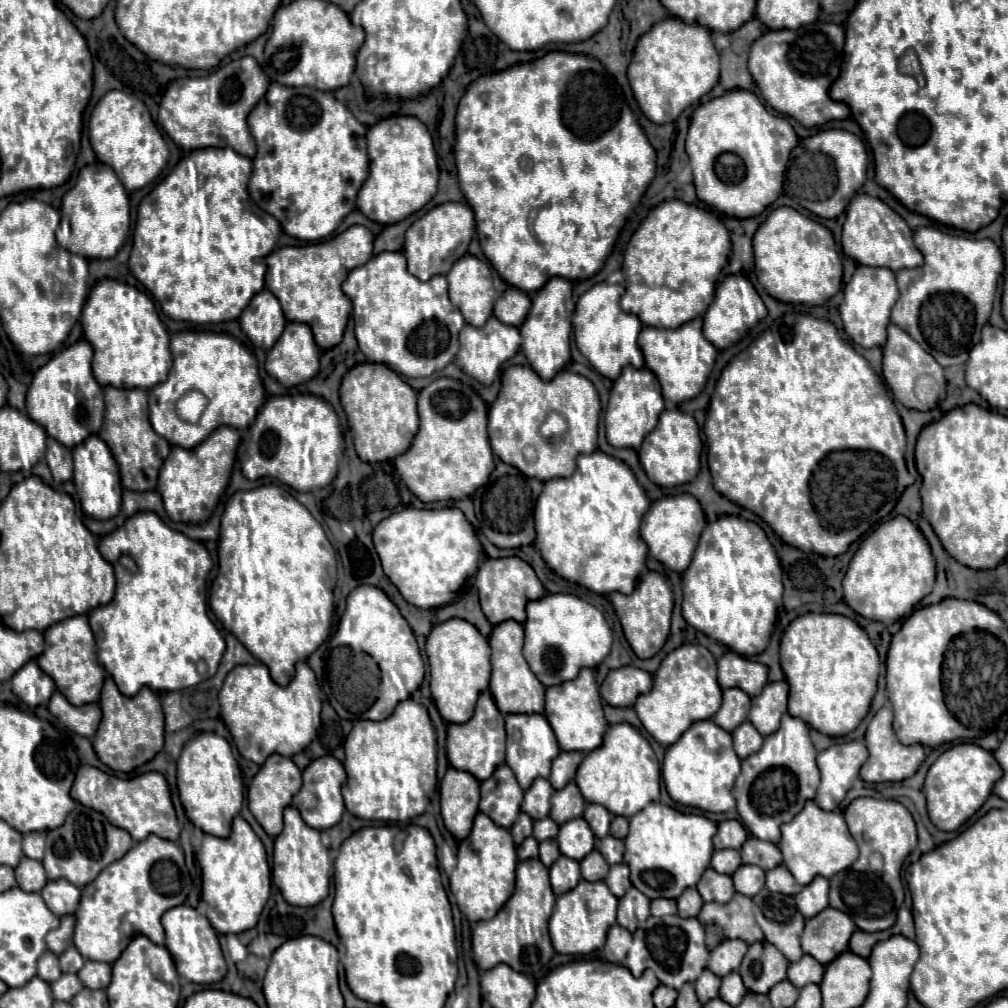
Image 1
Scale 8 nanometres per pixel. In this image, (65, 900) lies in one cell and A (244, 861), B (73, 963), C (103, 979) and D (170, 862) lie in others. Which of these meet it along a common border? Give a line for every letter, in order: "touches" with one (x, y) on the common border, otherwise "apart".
A: apart
B: apart
C: apart
D: touches (79, 901)

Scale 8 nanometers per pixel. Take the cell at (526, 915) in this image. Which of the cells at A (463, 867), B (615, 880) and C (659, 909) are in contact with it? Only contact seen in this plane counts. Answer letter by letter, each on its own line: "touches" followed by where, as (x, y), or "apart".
A: touches (506, 901)
B: apart
C: apart

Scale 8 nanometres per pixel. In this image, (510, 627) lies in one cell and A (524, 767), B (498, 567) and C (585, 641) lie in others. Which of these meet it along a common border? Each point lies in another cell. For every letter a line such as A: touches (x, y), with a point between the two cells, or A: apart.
A: touches (523, 713)
B: touches (509, 619)
C: touches (527, 662)

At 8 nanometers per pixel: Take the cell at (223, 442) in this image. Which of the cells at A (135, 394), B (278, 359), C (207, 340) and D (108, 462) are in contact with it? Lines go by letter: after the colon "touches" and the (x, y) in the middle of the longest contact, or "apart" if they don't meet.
A: touches (160, 467)
B: apart
C: touches (207, 436)
D: apart

